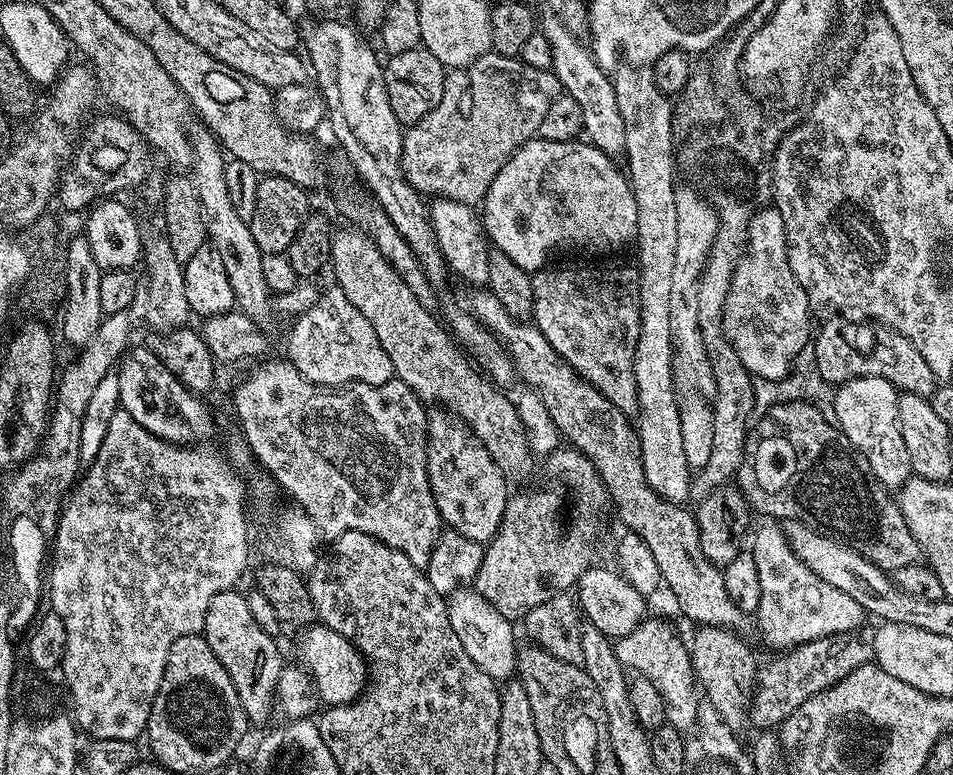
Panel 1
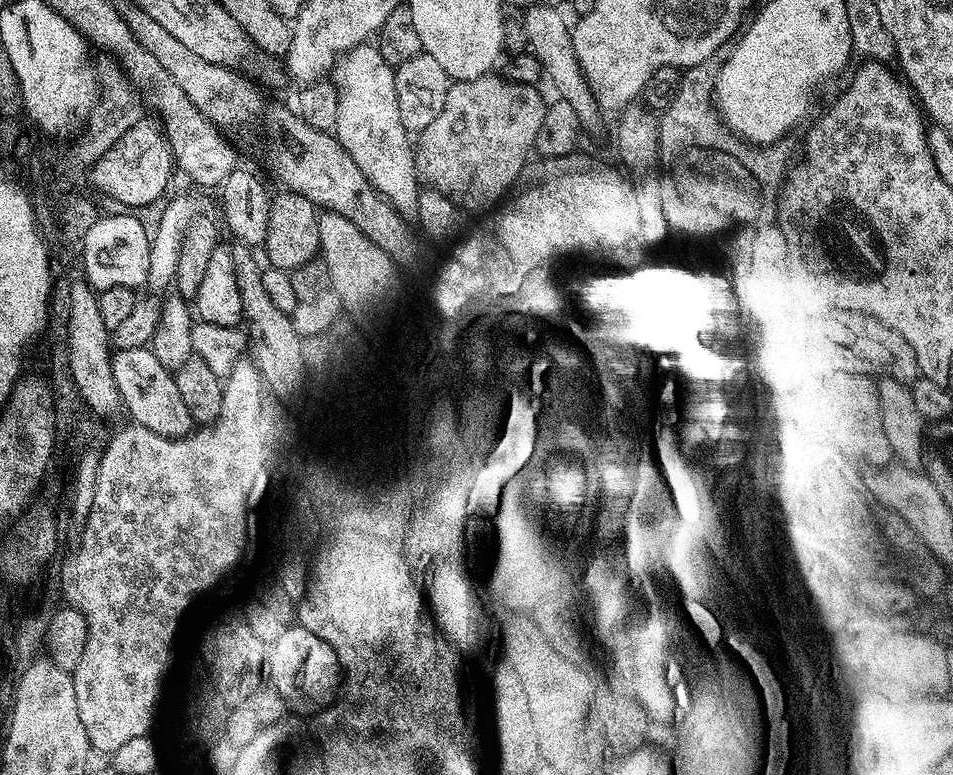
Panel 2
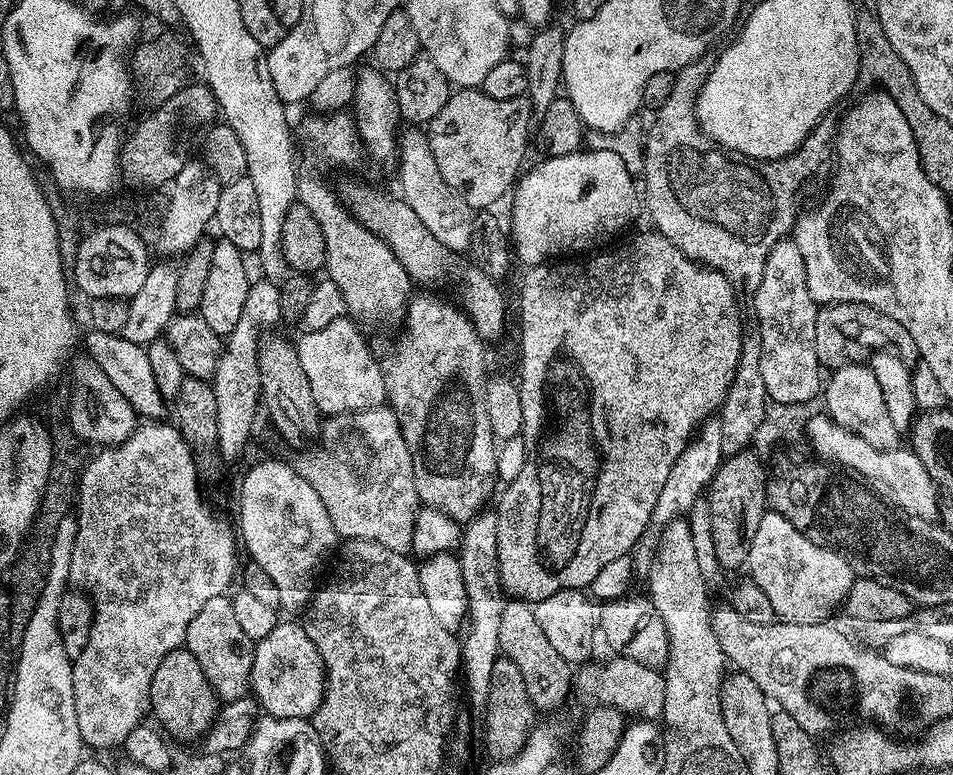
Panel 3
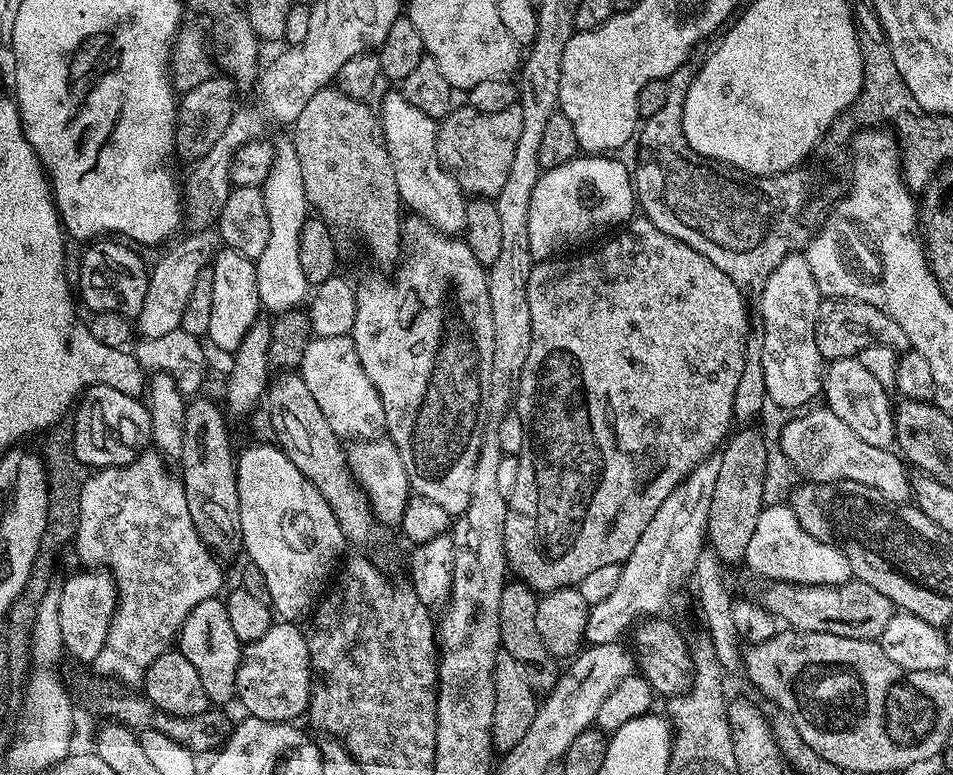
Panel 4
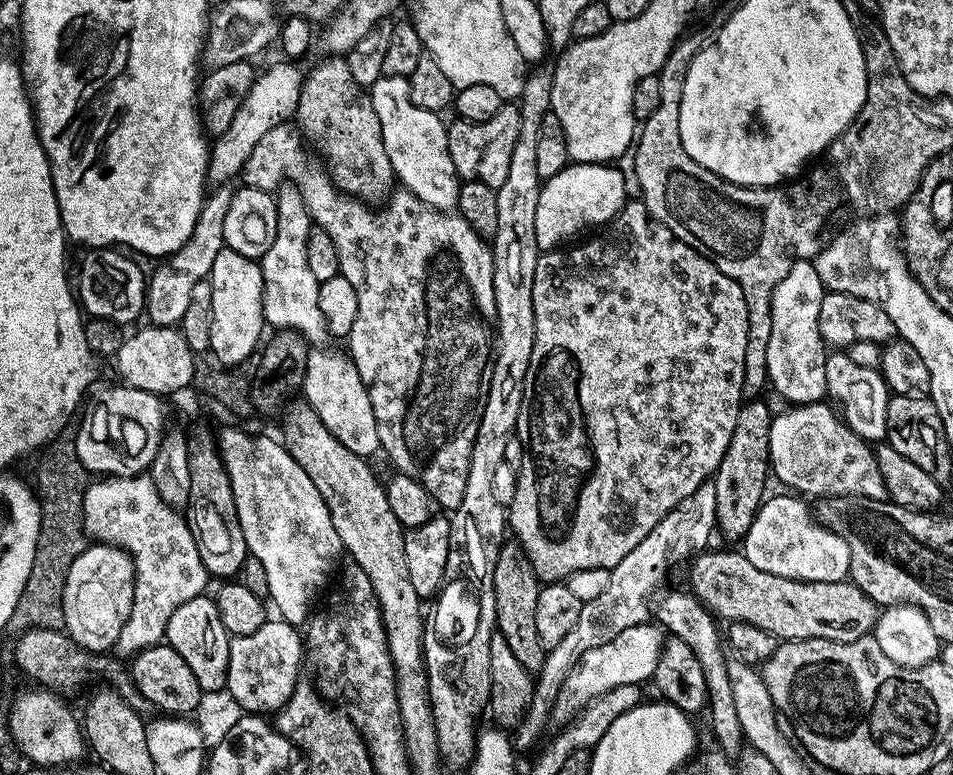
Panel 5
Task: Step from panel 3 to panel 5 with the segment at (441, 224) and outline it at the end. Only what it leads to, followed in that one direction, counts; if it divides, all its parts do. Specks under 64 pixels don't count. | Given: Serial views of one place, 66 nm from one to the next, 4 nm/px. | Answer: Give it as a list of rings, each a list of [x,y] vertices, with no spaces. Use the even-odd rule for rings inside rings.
[[[386,76],[378,78],[370,86],[372,105],[378,114],[378,126],[382,126],[382,142],[390,157],[390,166],[396,180],[408,188],[426,206],[434,206],[443,212],[451,212],[458,202],[461,179],[454,170],[454,162],[448,149],[448,124],[441,113],[431,112],[410,98],[410,86],[406,76]]]

